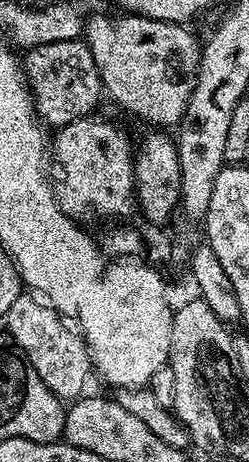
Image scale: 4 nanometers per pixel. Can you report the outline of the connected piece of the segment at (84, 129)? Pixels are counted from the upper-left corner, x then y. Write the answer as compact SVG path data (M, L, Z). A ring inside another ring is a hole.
M99 116L78 118L58 127L49 142L49 178L53 183L55 199L70 218L83 220L86 214L104 214L111 220L127 220L137 210L135 192L135 155L131 138L119 126L102 122Z

